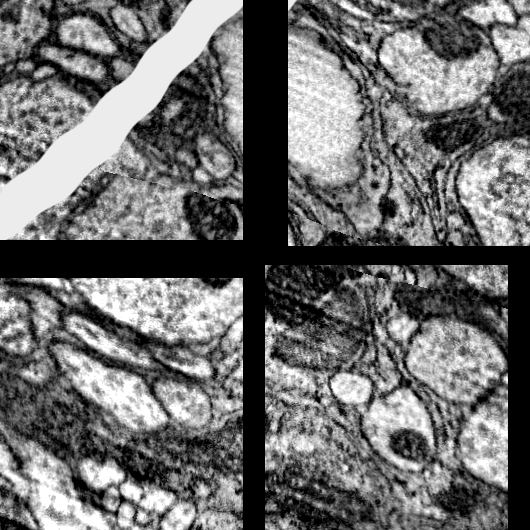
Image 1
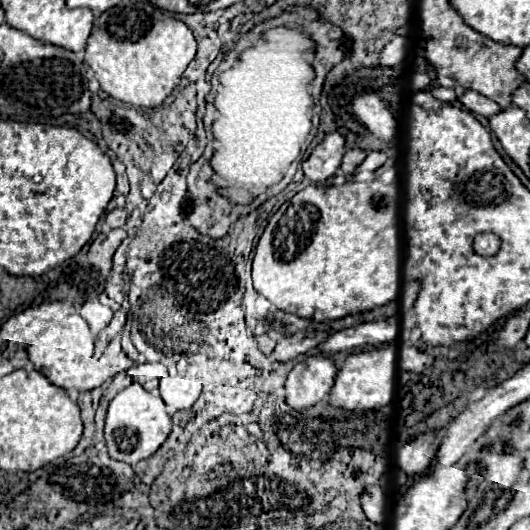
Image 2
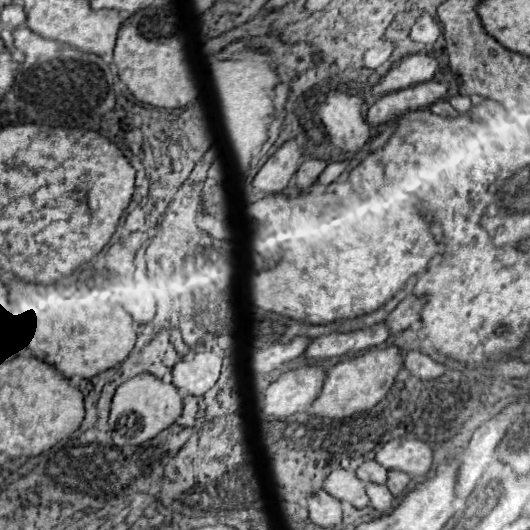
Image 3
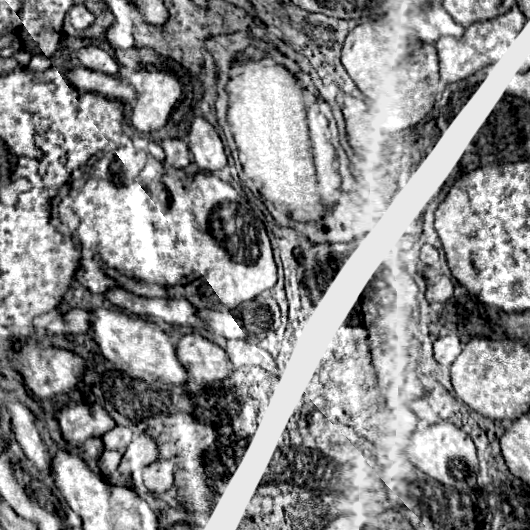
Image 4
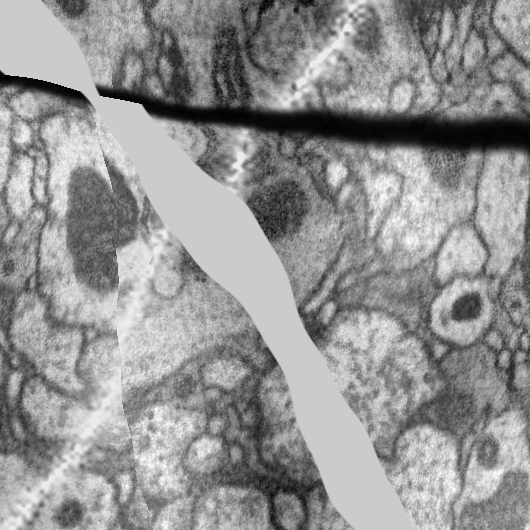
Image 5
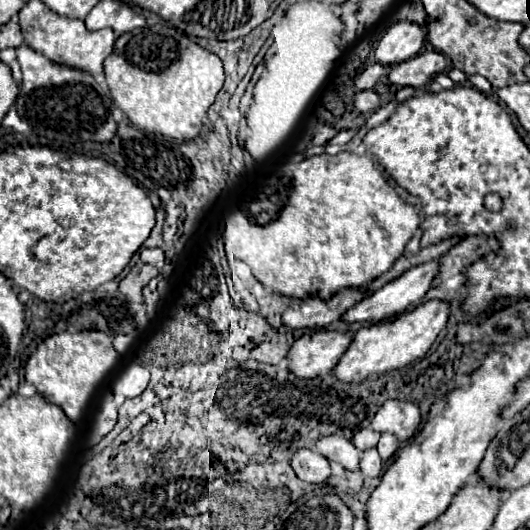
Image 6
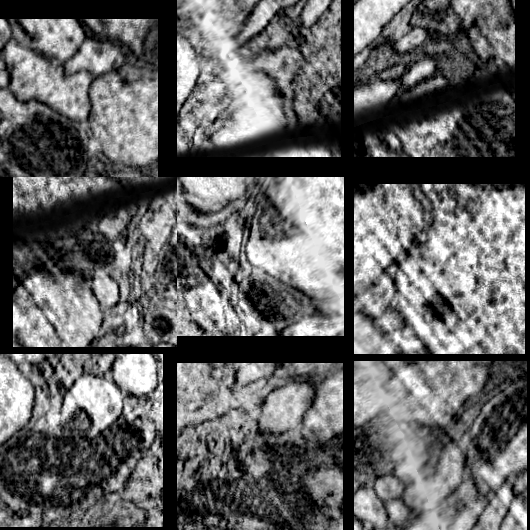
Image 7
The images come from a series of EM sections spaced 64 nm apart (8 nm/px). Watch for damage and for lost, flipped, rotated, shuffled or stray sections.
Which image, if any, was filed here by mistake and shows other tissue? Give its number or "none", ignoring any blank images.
5

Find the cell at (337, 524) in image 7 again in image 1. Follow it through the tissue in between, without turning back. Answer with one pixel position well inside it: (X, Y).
(180, 519)

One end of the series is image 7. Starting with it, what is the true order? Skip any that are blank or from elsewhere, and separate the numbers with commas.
7, 4, 3, 2, 1, 6

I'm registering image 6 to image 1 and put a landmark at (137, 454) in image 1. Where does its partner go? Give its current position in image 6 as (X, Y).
(360, 407)

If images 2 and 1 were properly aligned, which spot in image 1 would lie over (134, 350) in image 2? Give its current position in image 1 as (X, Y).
(366, 360)

